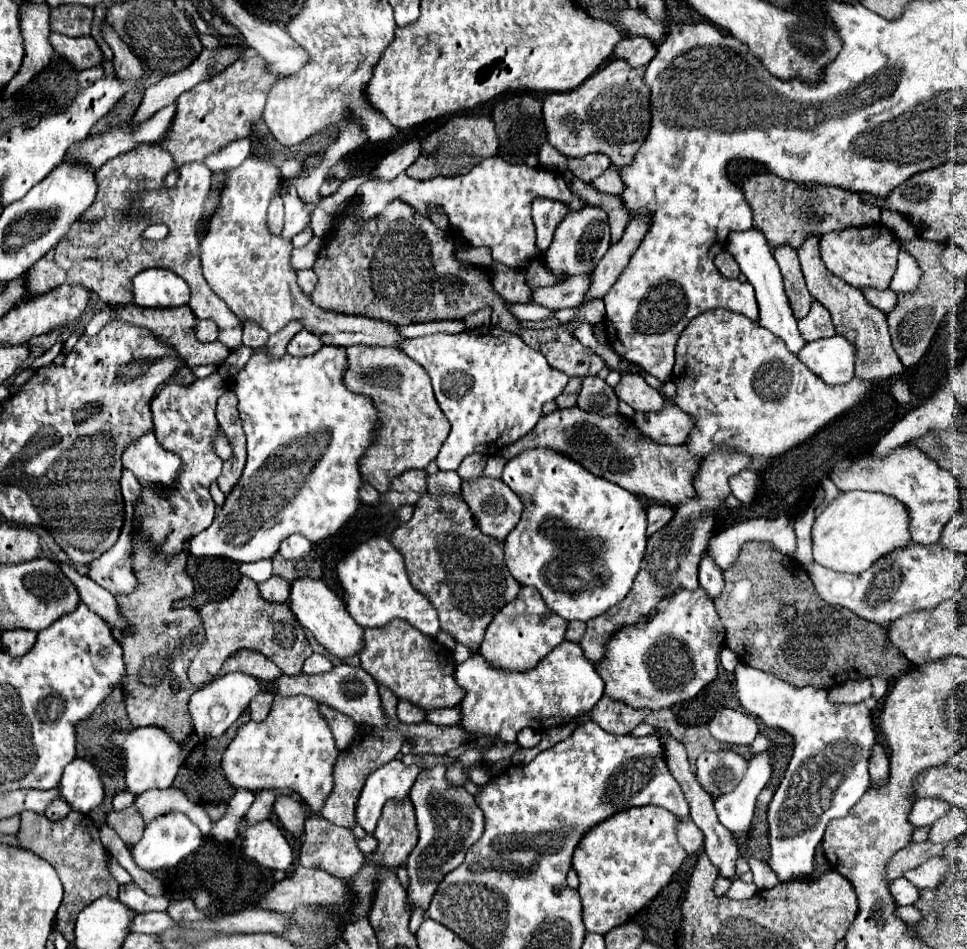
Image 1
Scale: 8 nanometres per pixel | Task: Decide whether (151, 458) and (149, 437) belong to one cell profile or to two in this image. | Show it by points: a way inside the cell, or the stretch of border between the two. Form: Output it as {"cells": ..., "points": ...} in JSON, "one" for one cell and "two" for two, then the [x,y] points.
{"cells":"one","points":[[152,448]]}

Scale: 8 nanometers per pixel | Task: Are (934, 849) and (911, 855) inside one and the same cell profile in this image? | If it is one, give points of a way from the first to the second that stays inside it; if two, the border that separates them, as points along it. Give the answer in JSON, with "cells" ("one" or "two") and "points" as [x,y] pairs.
{"cells":"one","points":[[922,857]]}

